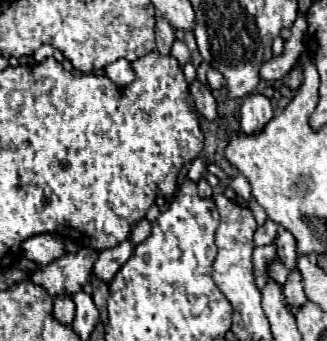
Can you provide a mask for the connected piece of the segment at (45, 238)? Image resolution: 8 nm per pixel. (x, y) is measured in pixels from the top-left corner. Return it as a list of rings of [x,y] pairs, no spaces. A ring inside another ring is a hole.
[[[52,233],[28,237],[22,243],[22,249],[24,249],[24,255],[38,265],[48,265],[50,261],[56,261],[58,257],[62,257],[66,253],[62,239],[54,237]]]

